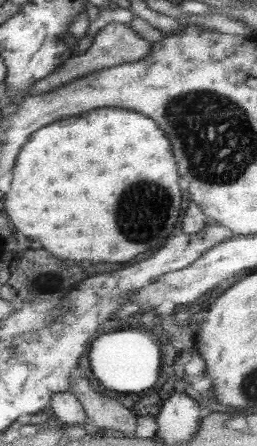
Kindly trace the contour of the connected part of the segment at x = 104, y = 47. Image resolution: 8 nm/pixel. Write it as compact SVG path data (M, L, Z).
M111 22L98 31L92 45L85 52L68 59L58 71L52 72L52 74L48 75L45 79L40 80L38 84L35 84L34 88L31 88L30 96L56 90L56 88L63 86L64 83L68 84L72 80L75 81L76 78L82 78L82 76L86 76L86 74L92 72L128 64L129 62L138 61L140 59L144 60L152 51L153 42L148 42L148 40L141 38L138 35L138 30L131 24Z

